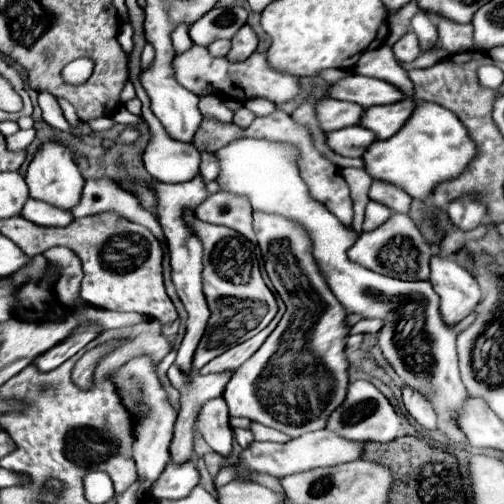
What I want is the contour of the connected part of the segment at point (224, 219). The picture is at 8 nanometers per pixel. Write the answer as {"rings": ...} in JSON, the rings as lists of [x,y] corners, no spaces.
{"rings":[[[217,192],[211,194],[199,208],[197,218],[211,224],[223,224],[227,228],[233,228],[247,236],[251,242],[255,242],[253,232],[253,208],[249,208],[249,202],[243,196],[233,196],[233,192]]]}

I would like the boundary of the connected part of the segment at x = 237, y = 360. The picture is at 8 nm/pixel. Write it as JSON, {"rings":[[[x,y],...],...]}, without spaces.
{"rings":[[[279,316],[265,330],[261,330],[257,336],[253,336],[251,340],[247,340],[243,344],[237,344],[237,346],[229,348],[225,354],[221,354],[221,356],[213,358],[209,364],[205,364],[199,372],[201,374],[217,374],[217,372],[233,372],[233,370],[237,370],[245,360],[249,360],[259,350],[259,346],[273,332],[277,322],[279,322]]]}

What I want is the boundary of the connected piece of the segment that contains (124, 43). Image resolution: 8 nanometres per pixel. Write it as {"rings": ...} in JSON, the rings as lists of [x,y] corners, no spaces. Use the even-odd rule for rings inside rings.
{"rings":[[[123,24],[121,26],[121,32],[119,32],[117,40],[119,40],[121,48],[125,50],[127,58],[131,58],[131,52],[133,52],[133,28],[131,28],[131,24]]]}

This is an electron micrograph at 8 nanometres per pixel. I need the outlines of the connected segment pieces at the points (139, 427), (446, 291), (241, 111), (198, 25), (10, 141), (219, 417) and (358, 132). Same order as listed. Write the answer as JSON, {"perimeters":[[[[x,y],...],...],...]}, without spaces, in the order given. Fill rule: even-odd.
{"perimeters":[[[[137,356],[125,362],[119,370],[109,374],[109,380],[115,384],[117,392],[121,394],[121,404],[125,404],[127,412],[133,420],[133,460],[139,468],[139,474],[145,478],[139,490],[139,498],[145,498],[151,484],[163,472],[169,462],[169,444],[173,438],[173,426],[177,420],[177,410],[169,404],[167,392],[163,392],[161,382],[155,372],[155,364],[149,356]]],[[[431,256],[429,282],[441,298],[439,310],[449,326],[465,318],[481,300],[481,288],[477,280],[453,258]]],[[[237,108],[235,110],[235,118],[233,118],[233,122],[237,124],[237,126],[241,126],[241,128],[247,128],[251,122],[255,120],[255,114],[251,112],[251,110],[247,110],[247,108]]],[[[231,6],[231,8],[213,8],[211,12],[207,12],[201,20],[197,20],[191,28],[189,28],[189,36],[191,36],[191,40],[193,40],[193,44],[197,44],[197,46],[209,46],[211,42],[215,42],[215,40],[219,40],[219,38],[233,38],[235,34],[237,34],[237,30],[239,30],[239,26],[243,26],[245,24],[245,20],[247,20],[247,12],[245,14],[239,14],[241,10],[245,10],[245,8],[241,8],[241,6]]],[[[19,130],[17,134],[7,136],[5,140],[7,140],[7,148],[11,152],[17,152],[17,150],[23,150],[25,146],[29,146],[33,142],[33,138],[35,138],[35,130]]],[[[223,397],[209,400],[197,418],[197,430],[205,438],[205,442],[223,458],[231,454],[233,430],[229,426],[229,410]]],[[[351,126],[351,128],[329,132],[327,138],[329,138],[329,146],[337,154],[351,156],[351,158],[361,158],[365,154],[365,150],[373,142],[377,142],[377,136],[373,136],[373,132],[369,132],[361,126]]]]}

